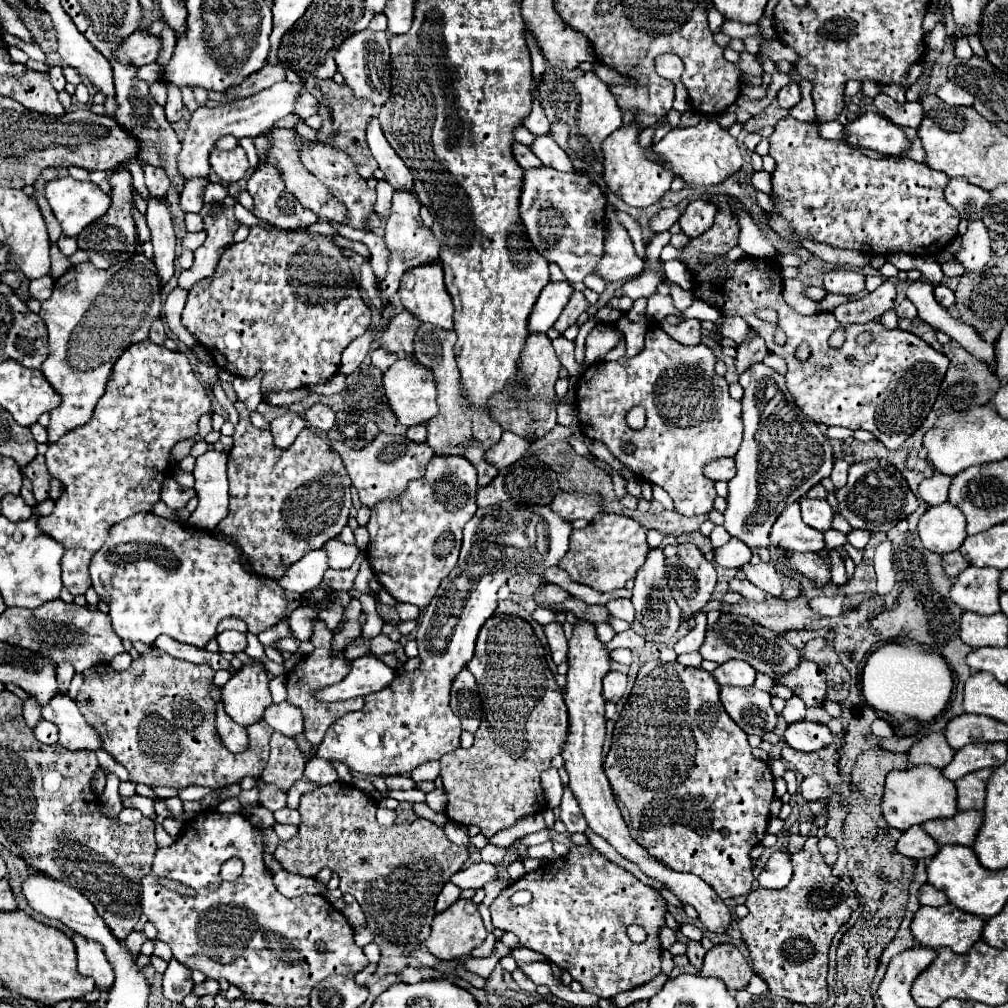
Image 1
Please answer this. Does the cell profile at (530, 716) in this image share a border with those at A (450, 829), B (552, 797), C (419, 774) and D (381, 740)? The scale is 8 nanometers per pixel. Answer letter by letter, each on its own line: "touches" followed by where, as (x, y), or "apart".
A: touches (457, 823)
B: touches (541, 786)
C: touches (440, 767)
D: touches (476, 638)

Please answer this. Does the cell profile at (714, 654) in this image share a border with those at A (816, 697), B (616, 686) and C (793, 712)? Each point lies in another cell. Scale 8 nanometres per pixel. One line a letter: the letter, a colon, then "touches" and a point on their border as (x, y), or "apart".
A: touches (788, 670)
B: apart
C: apart

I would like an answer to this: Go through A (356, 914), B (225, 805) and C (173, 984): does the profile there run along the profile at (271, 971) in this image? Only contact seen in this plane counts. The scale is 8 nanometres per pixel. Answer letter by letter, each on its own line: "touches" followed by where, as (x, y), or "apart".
A: touches (347, 920)
B: touches (227, 812)
C: touches (183, 963)

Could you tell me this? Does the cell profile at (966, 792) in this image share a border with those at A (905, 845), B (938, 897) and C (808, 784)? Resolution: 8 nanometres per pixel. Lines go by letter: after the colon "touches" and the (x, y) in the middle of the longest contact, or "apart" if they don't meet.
A: apart
B: apart
C: apart

